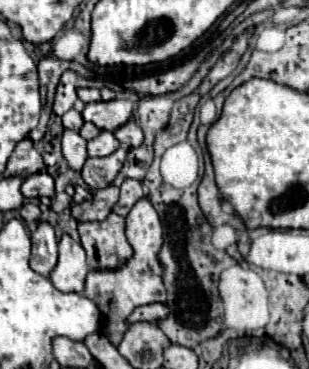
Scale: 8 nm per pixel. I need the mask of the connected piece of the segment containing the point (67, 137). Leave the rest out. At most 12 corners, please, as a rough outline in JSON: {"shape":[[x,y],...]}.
{"shape":[[66,129],[62,153],[76,171],[86,163],[86,139]]}

